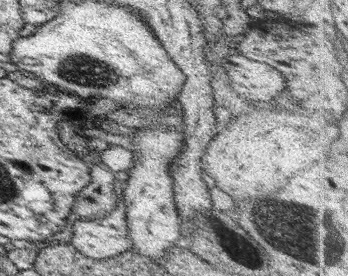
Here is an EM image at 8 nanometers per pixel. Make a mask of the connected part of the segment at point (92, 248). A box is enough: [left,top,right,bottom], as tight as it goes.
[69,196,130,259]

